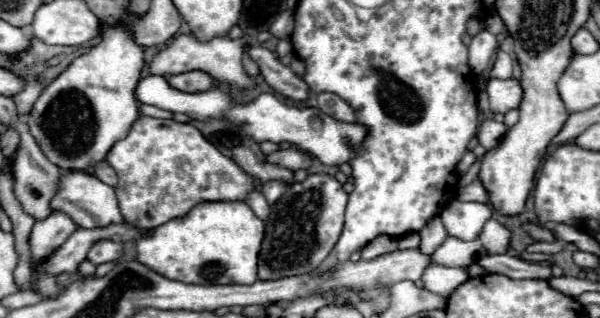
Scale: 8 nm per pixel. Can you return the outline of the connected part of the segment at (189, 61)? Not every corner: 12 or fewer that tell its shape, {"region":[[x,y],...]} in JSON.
{"region":[[176,36],[152,74],[204,70],[236,90],[254,90],[242,40]]}

